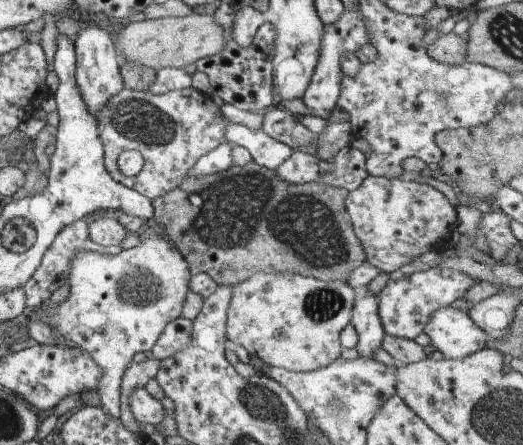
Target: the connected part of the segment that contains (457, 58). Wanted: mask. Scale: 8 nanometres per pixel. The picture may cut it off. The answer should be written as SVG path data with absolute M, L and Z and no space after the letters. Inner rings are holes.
M452 31L448 34L440 34L438 39L427 47L427 52L436 61L448 65L464 64L467 56L467 45L465 35L458 36Z

